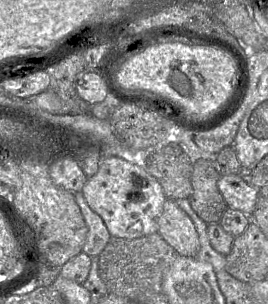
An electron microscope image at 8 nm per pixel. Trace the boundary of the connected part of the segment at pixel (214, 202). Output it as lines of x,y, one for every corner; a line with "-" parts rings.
199,159
194,162
192,194
189,202
193,210
207,224
219,223
228,208
218,189
220,177
216,159

